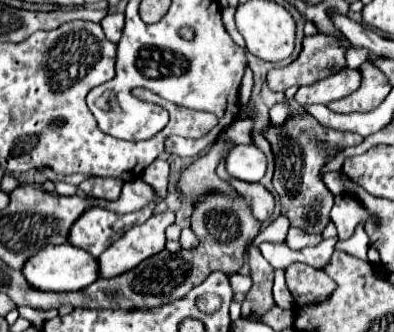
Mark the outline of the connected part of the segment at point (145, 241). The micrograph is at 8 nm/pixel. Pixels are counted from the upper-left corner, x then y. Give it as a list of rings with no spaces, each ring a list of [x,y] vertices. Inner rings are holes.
[[[172,211],[156,213],[148,221],[128,229],[116,243],[112,243],[100,257],[100,277],[112,279],[120,273],[134,269],[140,261],[160,253],[166,245],[166,227],[172,225],[176,215]]]

